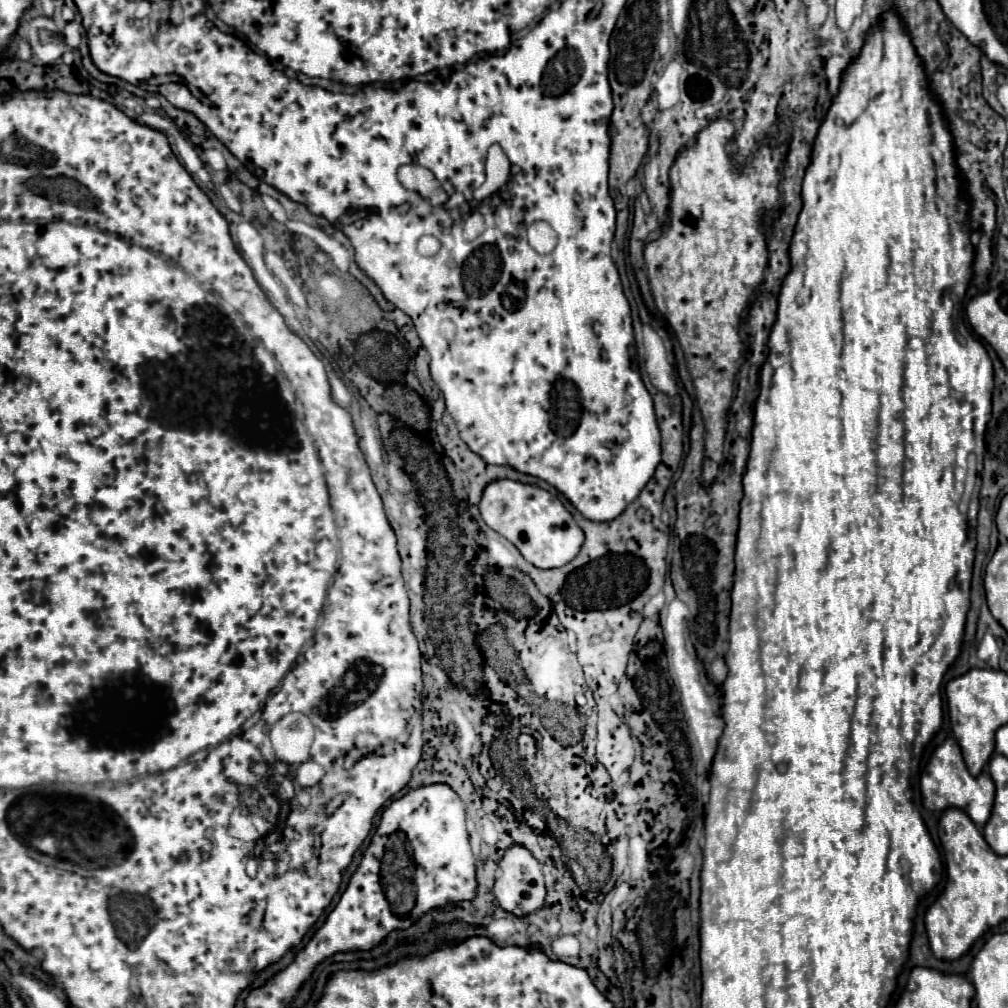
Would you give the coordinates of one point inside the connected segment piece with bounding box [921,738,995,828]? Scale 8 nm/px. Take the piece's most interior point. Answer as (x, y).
(945, 782)

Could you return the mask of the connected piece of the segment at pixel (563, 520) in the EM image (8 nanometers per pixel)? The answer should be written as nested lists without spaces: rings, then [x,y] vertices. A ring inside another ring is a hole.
[[[495,480],[483,490],[479,508],[487,526],[515,544],[523,558],[537,568],[549,570],[565,566],[575,558],[575,554],[579,554],[583,546],[583,530],[579,530],[577,522],[561,504],[561,500],[547,490],[513,480]]]

